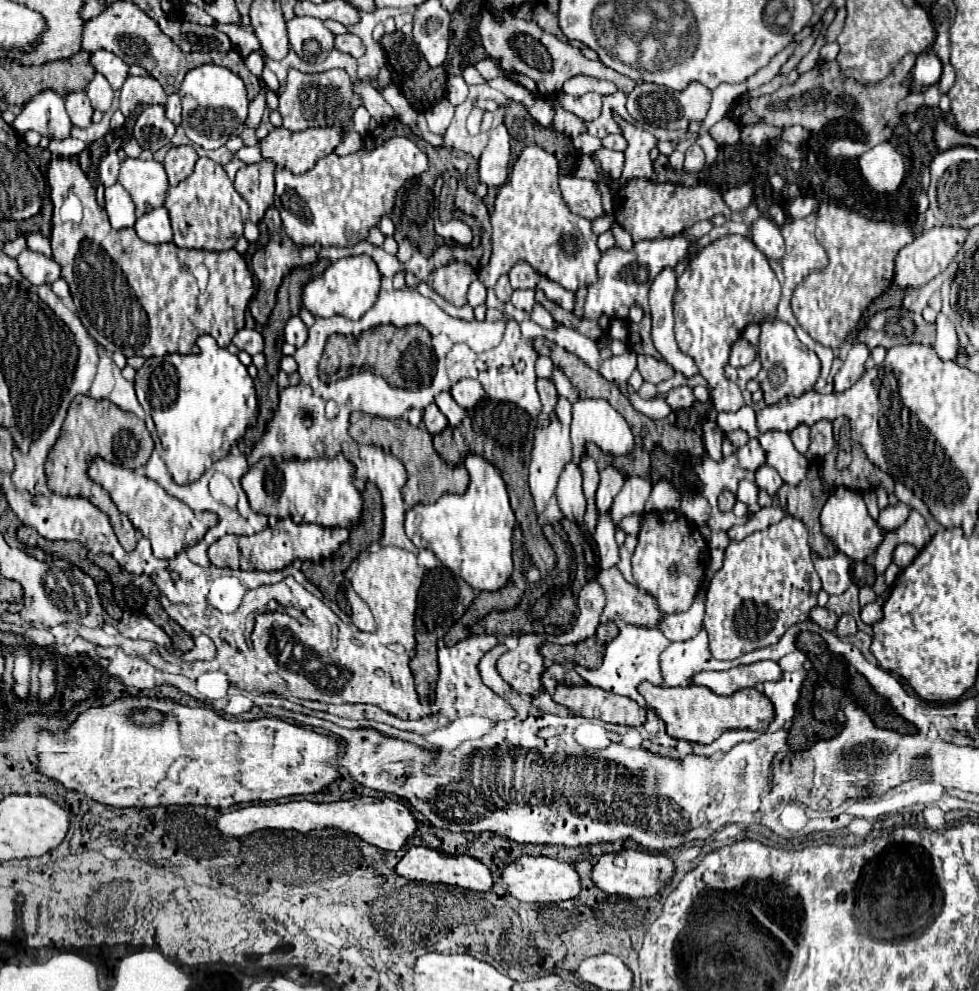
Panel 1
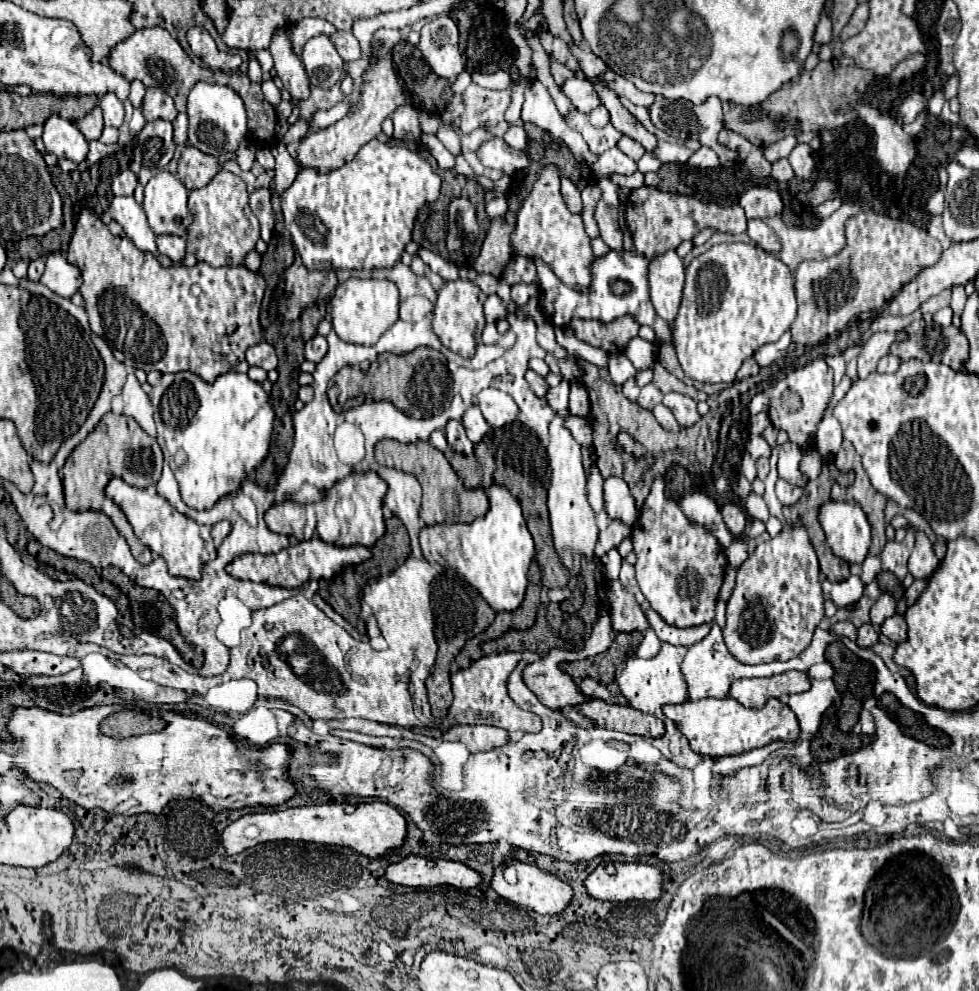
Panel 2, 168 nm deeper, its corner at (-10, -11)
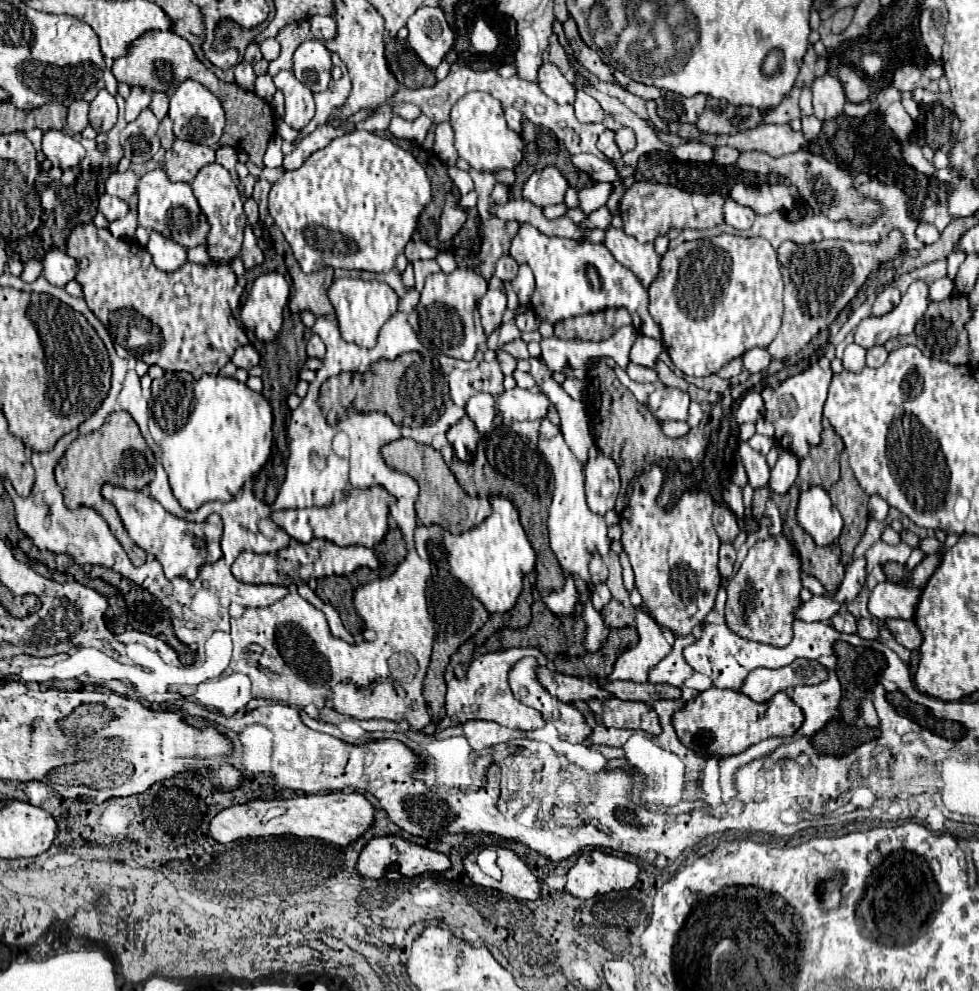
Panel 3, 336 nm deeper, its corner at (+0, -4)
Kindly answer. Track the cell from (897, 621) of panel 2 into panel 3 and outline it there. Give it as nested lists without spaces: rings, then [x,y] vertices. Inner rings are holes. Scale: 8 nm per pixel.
[[[887,619],[885,627],[889,629],[889,633],[895,637],[897,643],[901,643],[907,649],[917,649],[921,645],[921,633],[917,629],[917,625],[913,621],[905,621],[905,619]]]

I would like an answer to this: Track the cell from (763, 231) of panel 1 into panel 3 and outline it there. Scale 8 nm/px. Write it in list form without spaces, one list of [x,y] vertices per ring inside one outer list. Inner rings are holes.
[[[727,199],[725,203],[725,223],[743,231],[743,229],[749,229],[753,225],[753,219],[755,219],[755,213],[749,209],[749,207],[743,207],[743,205],[737,205],[733,199]]]

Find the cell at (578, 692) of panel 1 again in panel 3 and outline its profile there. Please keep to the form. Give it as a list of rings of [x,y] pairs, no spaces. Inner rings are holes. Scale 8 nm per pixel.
[[[609,697],[609,699],[589,699],[587,705],[603,721],[605,727],[643,729],[651,735],[661,733],[657,713],[645,703],[621,701],[617,697]]]

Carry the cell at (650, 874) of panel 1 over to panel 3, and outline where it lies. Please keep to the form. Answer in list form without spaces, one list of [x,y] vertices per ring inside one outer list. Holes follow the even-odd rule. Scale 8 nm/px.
[[[591,851],[583,853],[569,869],[565,889],[579,899],[591,899],[599,893],[631,889],[637,883],[637,875],[639,867],[635,861]]]

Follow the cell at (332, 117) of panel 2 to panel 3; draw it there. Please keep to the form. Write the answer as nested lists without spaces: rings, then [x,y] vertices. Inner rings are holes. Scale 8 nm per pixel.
[[[279,71],[273,77],[273,83],[277,89],[283,91],[285,95],[285,121],[293,129],[303,129],[315,115],[315,103],[313,103],[313,93],[297,81],[297,77],[291,71]]]

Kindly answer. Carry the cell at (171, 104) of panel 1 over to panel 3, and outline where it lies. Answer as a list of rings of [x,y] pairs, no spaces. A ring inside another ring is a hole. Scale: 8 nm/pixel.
[[[165,117],[161,121],[161,125],[159,125],[159,137],[161,137],[161,145],[165,149],[169,149],[173,145],[175,135],[173,135],[173,121],[171,121],[171,117]]]

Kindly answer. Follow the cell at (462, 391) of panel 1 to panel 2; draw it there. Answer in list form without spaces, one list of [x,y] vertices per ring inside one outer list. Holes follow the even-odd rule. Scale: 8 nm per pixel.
[[[495,388],[483,390],[477,396],[477,406],[481,408],[483,418],[493,428],[501,428],[505,424],[511,424],[519,416],[519,406],[515,404],[515,400],[511,400],[511,396],[507,396],[501,390],[495,390]]]

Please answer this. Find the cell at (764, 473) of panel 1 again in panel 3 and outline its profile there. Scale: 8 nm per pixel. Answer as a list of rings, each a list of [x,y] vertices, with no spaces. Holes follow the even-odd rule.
[[[785,451],[775,463],[775,467],[771,469],[771,477],[769,477],[771,491],[787,493],[797,479],[797,467],[799,467],[799,459],[791,451]]]

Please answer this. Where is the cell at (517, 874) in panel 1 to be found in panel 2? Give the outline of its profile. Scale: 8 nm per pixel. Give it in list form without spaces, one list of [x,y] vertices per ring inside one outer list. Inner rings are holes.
[[[515,860],[515,870],[517,870],[517,884],[507,884],[505,878],[503,878],[503,866],[497,866],[493,870],[493,878],[491,878],[491,888],[505,900],[517,904],[517,906],[525,906],[533,912],[539,912],[539,914],[559,914],[567,908],[567,904],[571,902],[573,898],[573,890],[567,882],[559,880],[557,876],[549,874],[549,872],[543,872],[541,868],[537,868],[535,864],[527,864],[527,862],[519,862]]]

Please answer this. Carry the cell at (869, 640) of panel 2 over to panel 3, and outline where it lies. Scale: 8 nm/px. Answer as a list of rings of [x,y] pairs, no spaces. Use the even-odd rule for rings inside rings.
[[[857,619],[857,635],[861,639],[877,639],[879,631],[871,619]]]

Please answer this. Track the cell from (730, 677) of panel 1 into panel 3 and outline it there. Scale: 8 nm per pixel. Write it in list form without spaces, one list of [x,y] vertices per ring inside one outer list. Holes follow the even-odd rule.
[[[797,659],[781,669],[753,669],[743,681],[741,693],[761,703],[771,699],[779,691],[787,691],[795,685],[817,685],[827,677],[827,671],[817,661]]]

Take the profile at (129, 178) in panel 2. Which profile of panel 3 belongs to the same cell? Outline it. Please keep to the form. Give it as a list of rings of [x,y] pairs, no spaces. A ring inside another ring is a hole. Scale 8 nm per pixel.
[[[127,169],[127,171],[123,171],[123,173],[115,171],[115,173],[111,173],[109,179],[105,181],[105,187],[107,187],[107,193],[109,193],[109,195],[117,195],[119,199],[129,201],[129,197],[133,195],[133,191],[135,191],[135,187],[137,187],[137,175],[135,175],[131,169]]]

